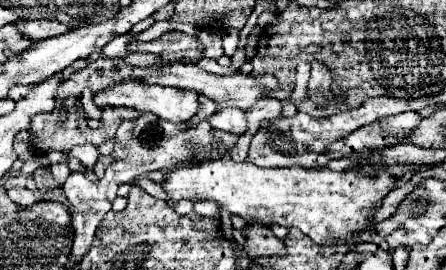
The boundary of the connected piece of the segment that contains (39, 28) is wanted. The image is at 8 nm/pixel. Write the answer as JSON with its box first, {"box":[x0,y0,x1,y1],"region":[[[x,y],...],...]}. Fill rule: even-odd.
{"box":[16,20,70,40],"region":[[[30,20],[30,22],[18,22],[16,24],[20,28],[20,32],[24,32],[26,36],[32,36],[32,40],[44,40],[44,38],[52,38],[52,36],[60,36],[70,32],[70,28],[66,24],[60,22],[48,22],[48,20]]]}

